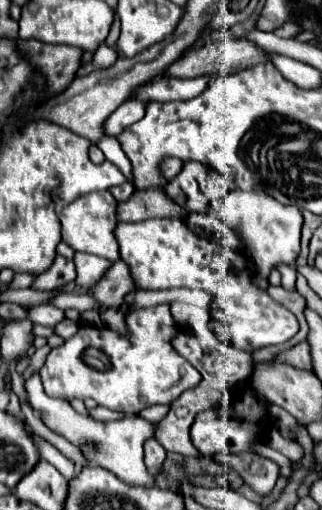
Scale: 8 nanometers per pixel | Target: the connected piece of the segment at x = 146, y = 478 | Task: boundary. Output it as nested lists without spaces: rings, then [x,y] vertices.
[[[38,372],[32,374],[32,378],[26,380],[26,392],[28,392],[28,400],[30,400],[30,406],[32,410],[40,412],[42,414],[42,422],[58,432],[60,436],[64,436],[68,442],[72,444],[82,444],[86,440],[92,440],[96,442],[96,450],[94,452],[88,452],[88,458],[114,472],[120,480],[128,482],[128,484],[142,484],[142,486],[154,486],[154,476],[146,470],[144,466],[144,452],[142,452],[142,444],[144,440],[152,438],[154,436],[154,430],[156,430],[156,422],[150,422],[142,416],[128,416],[124,420],[116,420],[116,422],[100,422],[100,420],[94,420],[94,418],[88,418],[88,416],[80,416],[70,404],[64,404],[62,400],[52,400],[50,396],[44,394],[42,390],[42,382],[40,382],[40,376]]]

